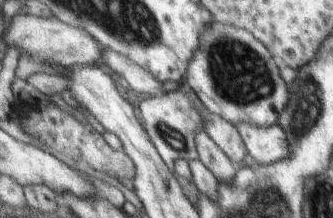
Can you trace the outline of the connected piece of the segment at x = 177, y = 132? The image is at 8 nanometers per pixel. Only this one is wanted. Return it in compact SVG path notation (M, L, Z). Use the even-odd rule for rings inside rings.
M181 82L179 90L175 90L175 92L144 98L136 108L141 116L141 124L144 125L144 130L148 133L149 142L153 144L153 148L157 150L160 158L165 160L165 164L169 164L169 168L173 168L173 162L178 159L198 160L193 136L197 130L203 130L201 108L204 107L187 84Z

